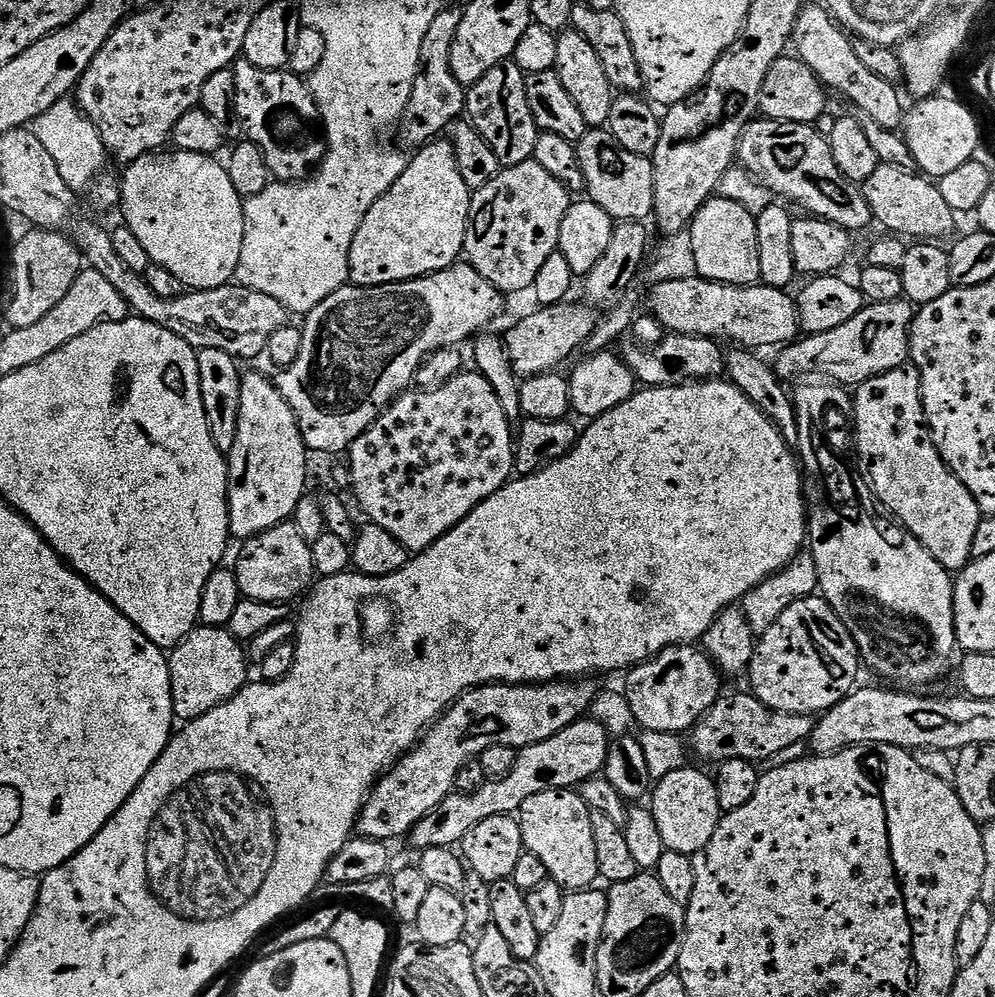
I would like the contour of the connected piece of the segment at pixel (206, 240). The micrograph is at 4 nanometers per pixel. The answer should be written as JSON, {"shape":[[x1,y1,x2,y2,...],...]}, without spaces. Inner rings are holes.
{"shape":[[168,151,148,152,142,158,138,158,133,164,127,165,123,169,124,180,121,179,119,181,120,203,118,205,119,211,124,211,123,223,132,231,134,238,138,238,138,242,142,242,142,247,146,250,149,261,152,264,157,264,166,270,170,270,170,274,174,274,174,278,178,278,178,282,182,282,185,289,214,290,218,286,231,284,238,270,238,262,242,254,242,242,244,241,244,200,238,194,238,190,234,190,234,182,230,182,230,174,227,167,221,161,219,164,219,159,203,156,197,152]]}

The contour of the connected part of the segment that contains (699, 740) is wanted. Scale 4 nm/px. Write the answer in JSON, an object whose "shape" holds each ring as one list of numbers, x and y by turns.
{"shape":[[751,691,736,692,733,696,721,695,706,710,706,714,690,729,690,748,704,760,733,760,742,758,753,762,768,760,788,752,799,740,807,741,812,734,813,717,789,712,775,712,761,702]]}

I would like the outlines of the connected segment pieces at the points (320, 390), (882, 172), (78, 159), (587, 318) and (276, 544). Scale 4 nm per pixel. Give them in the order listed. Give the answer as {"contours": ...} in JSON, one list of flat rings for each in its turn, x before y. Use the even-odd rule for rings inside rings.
{"contours":[[[457,262,451,264,448,268,443,268,437,272,432,272,428,276,419,276,413,280,404,280,401,284,383,284,377,288,357,288,355,286,345,286,340,288,334,294,330,294,330,298,326,298,316,307,315,315,317,317,324,316,324,321,320,324,320,333,317,334,314,329,305,327,303,329,304,341,302,342,302,350,299,359,292,363,291,367,283,369,279,373,278,387,284,393,284,400,290,406,290,410,294,410,296,421,300,427,300,433,304,439,304,444,308,447,309,453,316,452,344,452,347,453,351,449,352,443,356,441,368,428,371,428,385,412,388,411,388,405,398,396,403,396,405,392,413,387,416,379,416,371,425,359,434,352,440,351,442,348,454,348,463,345,463,340,471,341,473,338,479,337,485,331,484,328,496,316,496,308,492,305,492,296,494,297,494,289,490,282,486,282,486,278,482,278,482,274,478,274,478,270,474,270,471,264,467,262]],[[878,165,874,174,864,180,862,191,872,211,873,221,884,227,881,229,901,238,936,238,939,232,950,231,958,220,957,213,948,209,939,187,929,177,907,172,898,166]],[[65,98,54,102,46,114,42,114,34,122,34,131,38,142,50,150,54,162,58,162,58,170,62,178,66,178,66,186,74,190,91,189,94,181,105,171,106,153,104,143,90,118,80,111,75,99]],[[567,306,541,307,532,312,525,320,520,320,516,328,506,335,508,353,512,359,512,368,517,376,546,376,557,371,556,368,575,348,583,349,592,332,596,329,598,316,588,306,584,308,566,308]],[[285,522,266,530,262,534,252,536,243,541,240,557,234,563,234,571,238,578,241,597,245,600,257,600,258,602,270,602,271,604,284,604,295,596,303,597,309,591,314,580,312,568,312,545,302,536,295,523]]]}

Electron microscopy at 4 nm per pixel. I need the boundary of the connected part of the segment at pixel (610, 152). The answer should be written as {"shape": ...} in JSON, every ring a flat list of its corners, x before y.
{"shape":[[593,128,576,144,578,162,582,166,587,199,593,200,617,222,644,222,656,207,656,187,651,159,630,154,604,128]]}

